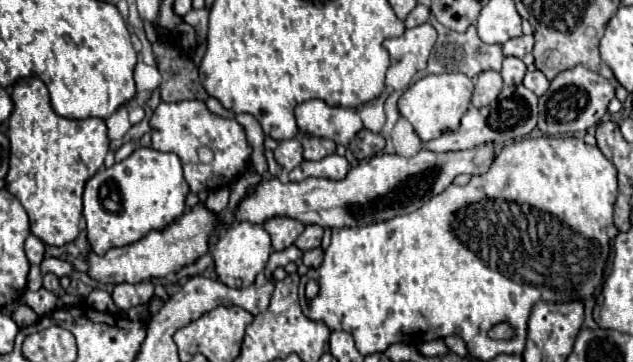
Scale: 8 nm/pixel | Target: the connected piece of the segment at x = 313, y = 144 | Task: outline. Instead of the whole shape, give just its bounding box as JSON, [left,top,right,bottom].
[303,136,335,160]

